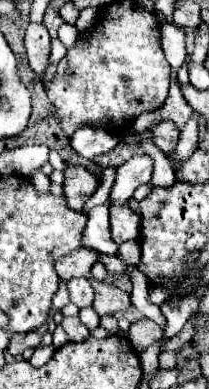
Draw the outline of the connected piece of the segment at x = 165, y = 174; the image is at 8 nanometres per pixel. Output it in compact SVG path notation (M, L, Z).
M144 140L142 142L142 148L154 160L154 176L152 176L150 184L152 186L162 186L162 188L172 186L176 182L176 176L174 176L174 168L172 168L168 156L162 154L156 146L152 146L150 140Z

